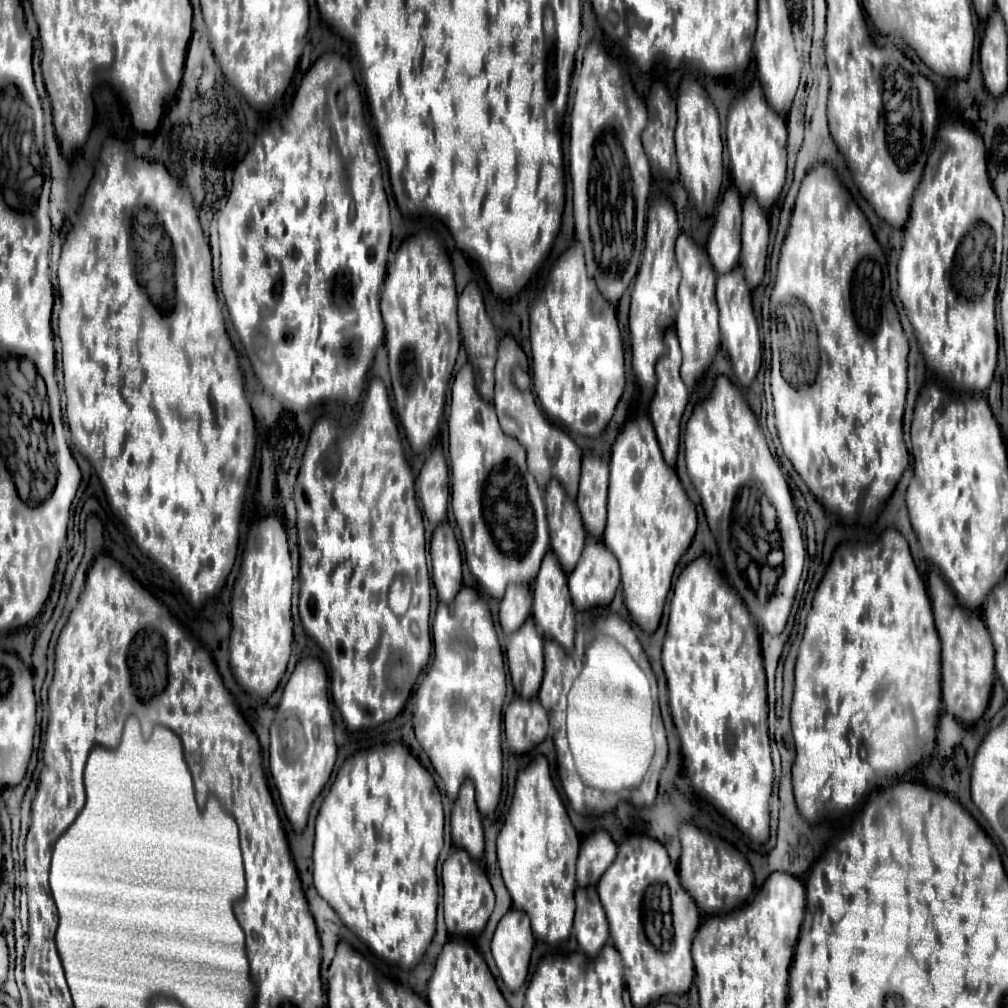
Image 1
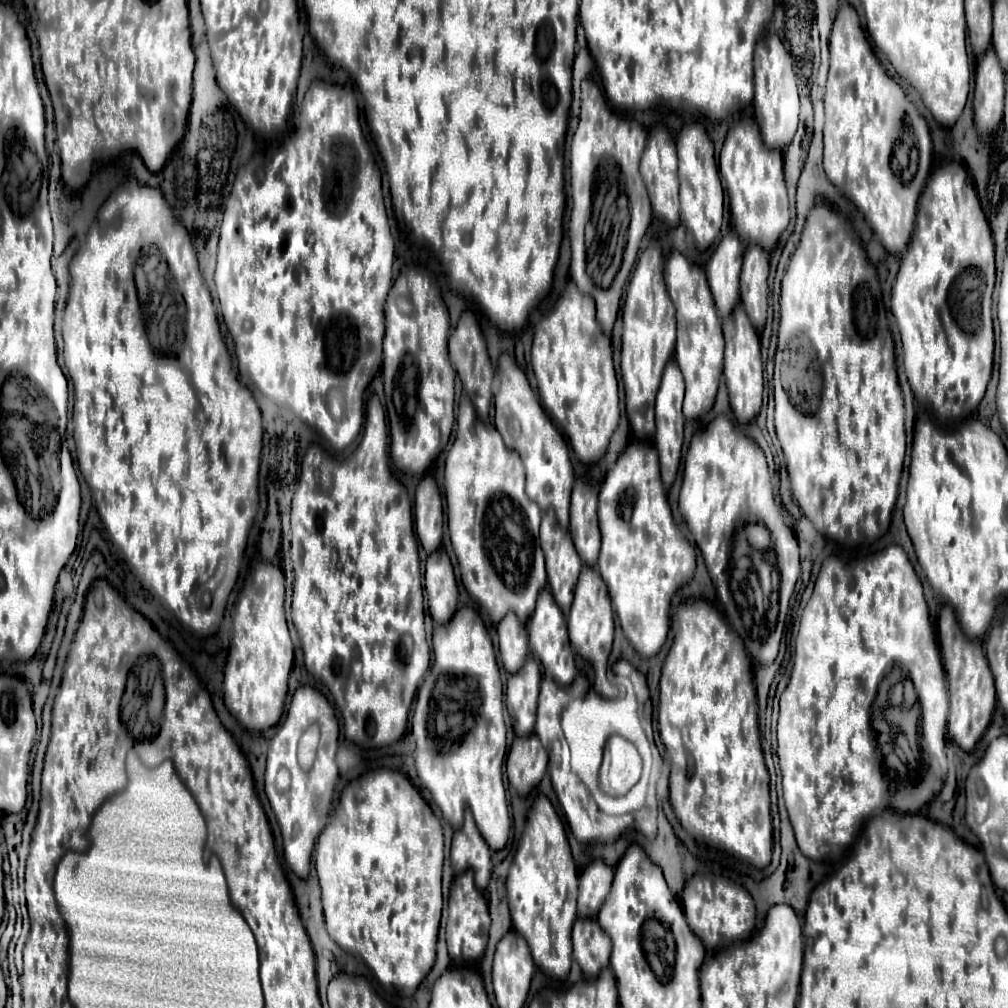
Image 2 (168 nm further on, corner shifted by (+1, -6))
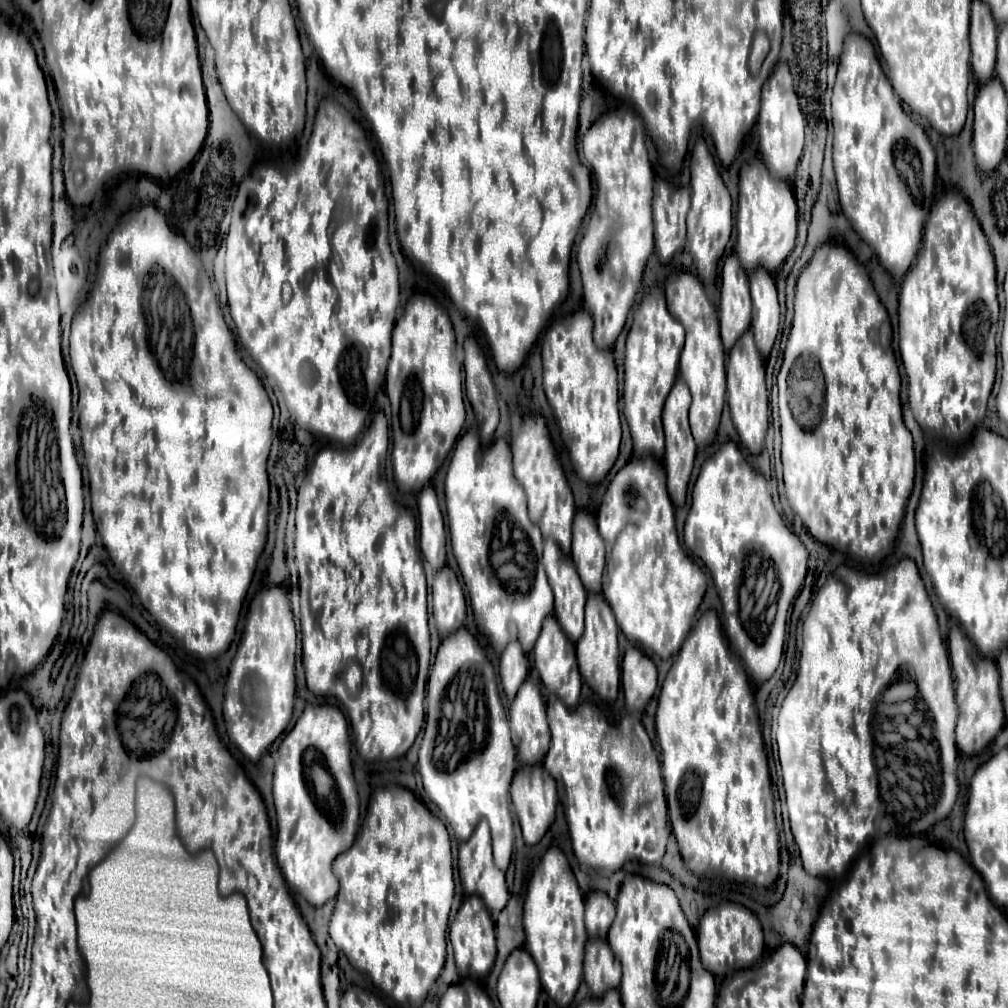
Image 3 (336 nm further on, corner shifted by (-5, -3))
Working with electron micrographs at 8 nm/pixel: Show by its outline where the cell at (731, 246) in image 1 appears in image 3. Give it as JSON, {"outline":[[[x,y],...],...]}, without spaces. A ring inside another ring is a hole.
{"outline":[[[731,254],[725,258],[723,268],[721,268],[721,302],[719,302],[719,328],[721,328],[723,346],[727,352],[741,338],[741,334],[749,328],[749,322],[751,322],[749,278],[747,278],[747,272],[739,268],[739,260],[735,260],[735,254]]]}

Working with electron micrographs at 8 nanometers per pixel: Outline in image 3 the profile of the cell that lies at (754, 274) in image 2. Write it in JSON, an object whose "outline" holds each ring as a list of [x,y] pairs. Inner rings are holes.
{"outline":[[[755,272],[755,276],[749,276],[749,286],[753,300],[751,330],[755,334],[757,348],[763,356],[767,356],[779,332],[779,302],[775,282],[773,276],[767,276],[767,272]]]}

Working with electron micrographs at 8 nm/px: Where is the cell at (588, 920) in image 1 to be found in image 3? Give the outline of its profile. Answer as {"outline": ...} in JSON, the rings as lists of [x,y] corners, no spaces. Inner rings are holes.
{"outline":[[[587,940],[585,944],[585,982],[593,996],[603,996],[621,982],[621,964],[607,940]]]}

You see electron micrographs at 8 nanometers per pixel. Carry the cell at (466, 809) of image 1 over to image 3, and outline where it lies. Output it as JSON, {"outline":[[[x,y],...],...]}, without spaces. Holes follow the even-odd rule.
{"outline":[[[481,820],[477,824],[475,832],[471,834],[471,838],[461,842],[461,846],[459,846],[459,876],[461,876],[465,892],[479,896],[493,914],[505,906],[505,902],[507,902],[505,874],[499,868],[495,868],[495,860],[493,860],[493,852],[491,852],[491,832],[489,832],[487,820]]]}

